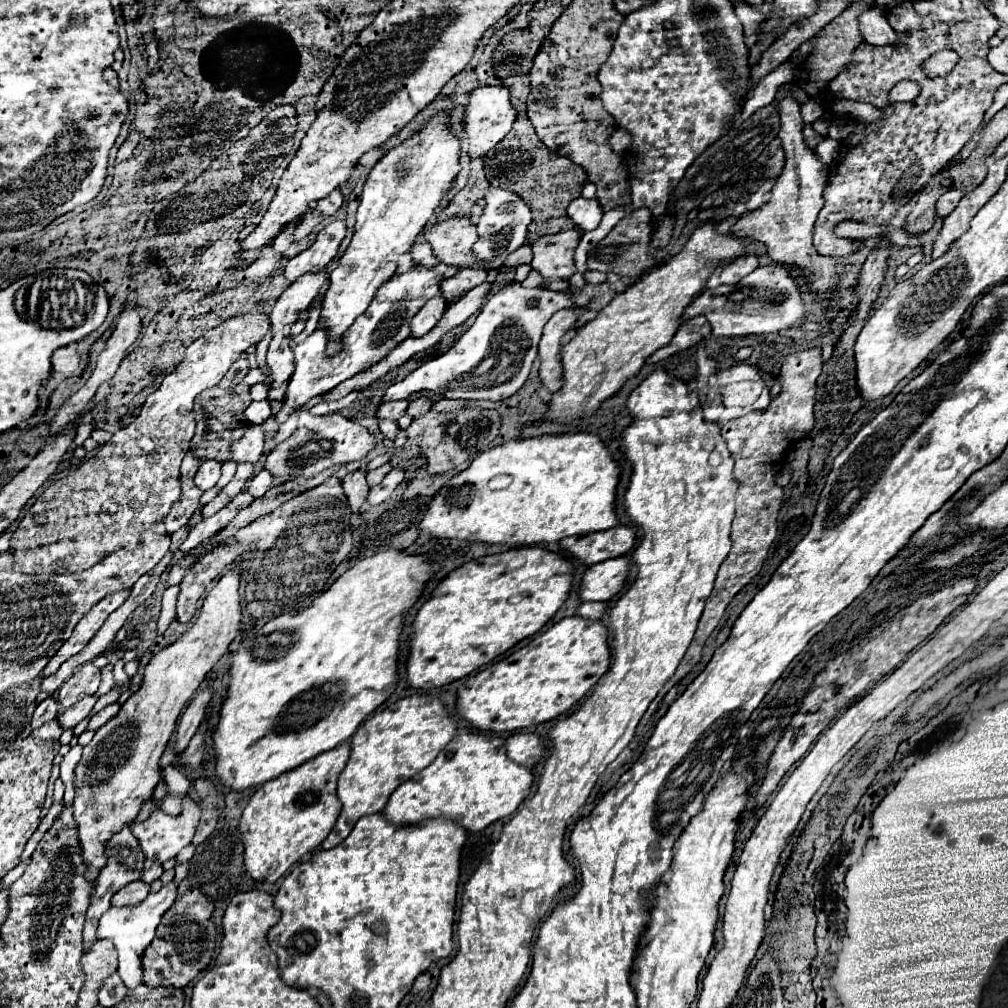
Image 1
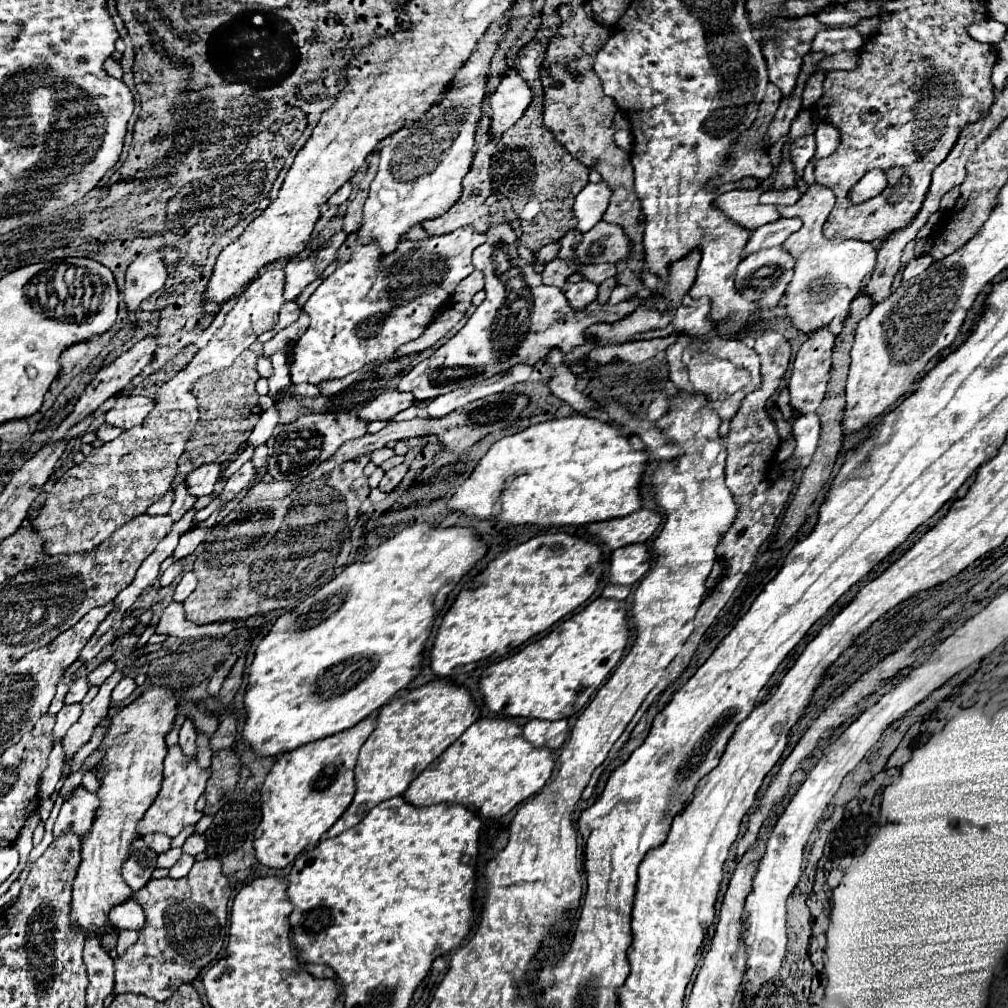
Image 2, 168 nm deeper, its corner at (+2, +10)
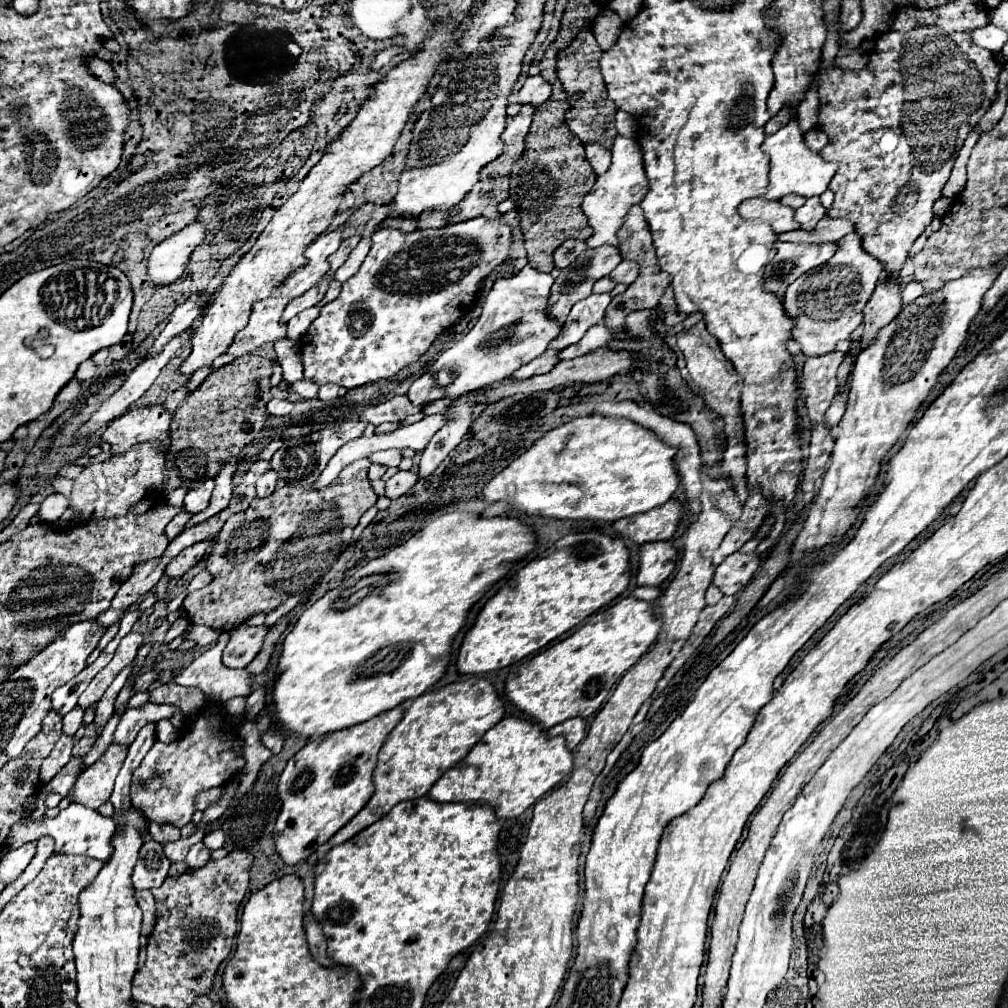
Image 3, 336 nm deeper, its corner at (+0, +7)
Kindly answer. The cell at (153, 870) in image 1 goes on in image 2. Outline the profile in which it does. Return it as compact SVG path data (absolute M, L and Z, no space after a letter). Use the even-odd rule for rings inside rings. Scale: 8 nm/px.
M147 834L143 836L143 840L149 842L149 846L157 852L157 854L163 854L165 850L171 848L171 836L165 836L165 834Z

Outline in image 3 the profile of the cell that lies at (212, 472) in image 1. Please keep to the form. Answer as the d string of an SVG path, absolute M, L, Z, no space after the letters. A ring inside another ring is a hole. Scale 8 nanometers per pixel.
M207 479L201 487L191 489L191 491L185 495L185 511L189 511L189 513L199 513L199 511L203 511L203 509L209 505L209 497L211 497L213 485L215 485L215 481L213 481L213 479Z

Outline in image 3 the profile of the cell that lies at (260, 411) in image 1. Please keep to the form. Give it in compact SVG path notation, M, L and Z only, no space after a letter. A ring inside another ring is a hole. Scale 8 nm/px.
M271 399L266 409L270 415L273 416L285 416L292 412L293 404L289 400Z

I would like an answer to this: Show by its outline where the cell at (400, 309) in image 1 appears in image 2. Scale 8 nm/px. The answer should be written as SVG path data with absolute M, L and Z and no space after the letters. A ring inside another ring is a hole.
M463 226L449 234L427 236L423 240L401 238L397 248L385 258L375 242L371 242L369 246L361 246L351 256L351 260L341 264L307 300L305 312L309 314L311 324L293 346L291 380L319 384L333 378L345 378L367 364L383 364L395 360L397 350L403 344L417 340L429 326L433 314L439 308L451 304L457 284L475 270L471 254L483 242L483 232L477 232L473 226Z

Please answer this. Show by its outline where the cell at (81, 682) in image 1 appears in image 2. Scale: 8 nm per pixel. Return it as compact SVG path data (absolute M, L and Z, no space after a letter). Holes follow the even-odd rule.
M83 674L83 676L79 676L79 678L75 680L75 684L71 686L71 692L69 692L67 698L65 698L65 704L77 704L77 702L81 702L81 700L85 698L85 694L87 694L87 690L89 690L85 678L87 678L87 676Z

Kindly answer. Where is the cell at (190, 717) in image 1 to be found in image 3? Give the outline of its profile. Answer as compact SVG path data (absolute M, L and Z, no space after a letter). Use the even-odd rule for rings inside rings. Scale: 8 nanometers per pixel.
M241 625L239 629L231 631L231 637L223 649L223 663L227 667L247 667L253 657L259 653L263 645L263 637L267 633L267 627L247 627Z

